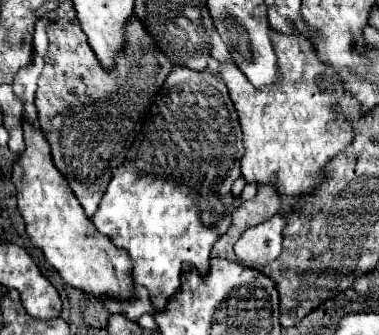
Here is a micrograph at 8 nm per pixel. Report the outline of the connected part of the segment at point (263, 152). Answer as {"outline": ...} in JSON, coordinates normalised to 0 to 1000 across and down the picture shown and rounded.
{"outline":[[[715,90],[715,113],[726,131],[736,191],[741,191],[741,215],[747,215],[747,245],[736,257],[710,257],[710,263],[689,263],[689,269],[668,263],[657,251],[657,239],[646,239],[646,221],[636,221],[636,209],[615,191],[615,179],[599,179],[594,185],[599,203],[583,203],[583,233],[604,263],[604,287],[631,334],[631,370],[641,388],[646,460],[636,472],[636,519],[641,519],[646,543],[673,543],[683,555],[710,549],[710,555],[731,561],[731,579],[741,597],[736,639],[710,651],[699,669],[673,675],[662,687],[668,710],[631,710],[620,728],[620,758],[631,764],[631,776],[646,794],[662,794],[662,800],[694,800],[741,758],[741,687],[757,675],[757,645],[773,633],[778,603],[789,591],[826,585],[836,573],[842,549],[852,543],[852,513],[858,513],[868,478],[879,466],[889,466],[894,454],[905,454],[931,424],[931,406],[937,406],[926,352],[910,346],[905,334],[884,328],[889,299],[916,281],[910,245],[900,239],[900,227],[889,227],[889,209],[873,191],[858,191],[842,173],[842,161],[826,149],[821,119],[810,119],[789,101],[752,107],[741,96]]]}

